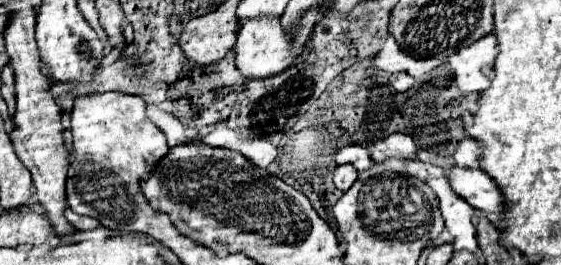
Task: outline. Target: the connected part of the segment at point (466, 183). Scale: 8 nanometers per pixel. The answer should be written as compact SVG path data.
M453 167L449 171L449 183L455 189L457 195L463 195L463 199L485 213L505 213L505 197L499 189L499 185L481 169L461 169Z

